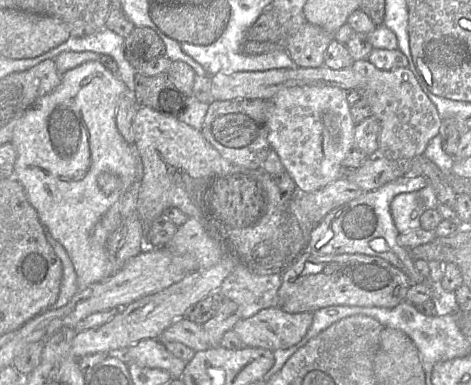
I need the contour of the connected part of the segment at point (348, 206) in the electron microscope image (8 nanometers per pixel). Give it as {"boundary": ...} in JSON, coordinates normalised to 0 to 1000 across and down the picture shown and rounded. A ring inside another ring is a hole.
{"boundary":[[[856,455],[794,496],[777,499],[709,540],[662,595],[656,647],[679,662],[766,657],[809,668],[856,704],[866,717],[873,740],[913,727],[911,719],[900,719],[883,701],[868,647],[845,631],[849,605],[837,582],[828,545],[830,525],[843,506],[892,494],[911,478],[911,468],[900,455]]]}

